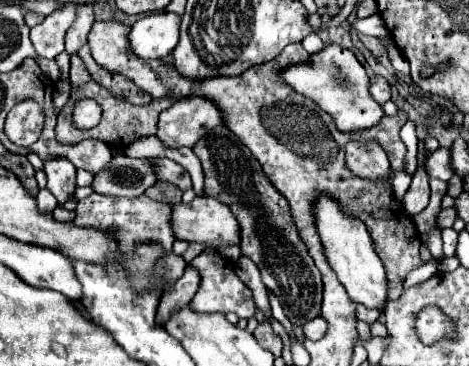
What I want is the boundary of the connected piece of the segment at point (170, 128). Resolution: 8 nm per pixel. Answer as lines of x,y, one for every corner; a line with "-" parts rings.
187,97
161,111
157,139
171,147
193,147
209,129
223,125
219,109
201,97

